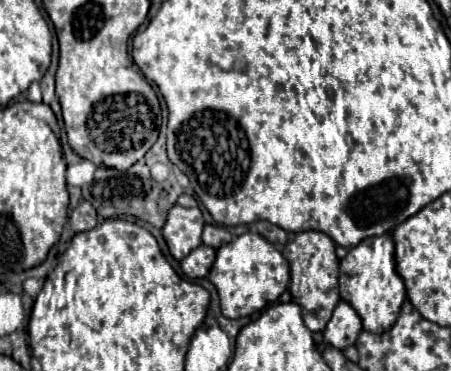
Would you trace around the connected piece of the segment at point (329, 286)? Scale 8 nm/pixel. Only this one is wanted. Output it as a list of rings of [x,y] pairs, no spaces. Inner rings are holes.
[[[304,231],[286,243],[282,255],[290,263],[290,295],[296,305],[302,307],[302,319],[310,331],[324,331],[332,317],[334,307],[340,301],[338,295],[338,257],[334,253],[334,241],[320,231]]]

